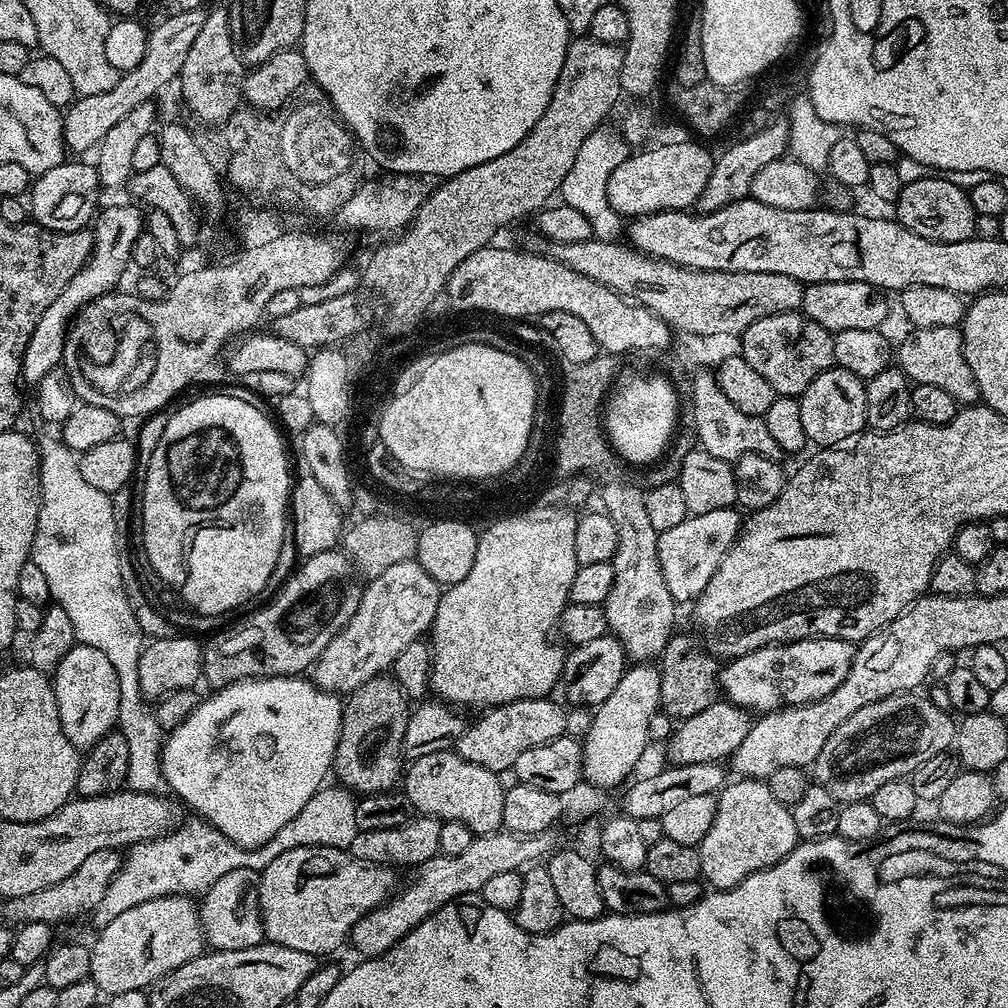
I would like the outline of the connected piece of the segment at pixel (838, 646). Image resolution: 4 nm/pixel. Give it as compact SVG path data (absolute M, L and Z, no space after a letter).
M813 638L795 640L789 644L767 644L766 647L754 650L750 654L742 654L734 660L727 661L721 667L718 688L728 703L736 704L749 713L778 712L793 704L809 704L833 692L847 678L853 655L854 644L850 640Z

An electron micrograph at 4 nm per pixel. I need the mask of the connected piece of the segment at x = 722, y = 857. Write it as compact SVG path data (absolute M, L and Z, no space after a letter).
M736 778L716 796L716 813L706 838L699 844L700 874L713 889L733 888L763 868L778 863L796 849L798 837L789 805L778 802L763 780Z

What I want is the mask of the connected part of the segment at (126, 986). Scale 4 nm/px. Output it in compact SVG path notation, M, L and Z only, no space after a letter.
M163 896L150 898L150 902L142 902L142 906L130 906L123 914L118 914L114 922L95 933L96 941L90 947L90 978L99 986L105 997L126 994L126 990L148 990L166 974L178 970L186 962L205 951L204 934L200 930L200 913L197 905L187 896Z

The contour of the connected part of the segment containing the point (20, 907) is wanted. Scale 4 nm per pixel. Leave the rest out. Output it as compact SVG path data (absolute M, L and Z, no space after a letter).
M117 849L97 850L96 853L90 854L70 878L62 878L62 882L54 882L54 886L46 886L46 890L38 890L34 894L22 894L22 898L10 898L4 900L3 919L9 925L19 926L29 924L30 922L46 922L53 926L59 926L63 920L76 920L79 916L87 917L95 912L98 902L106 898L106 890L110 882L118 874L122 863L122 856Z

